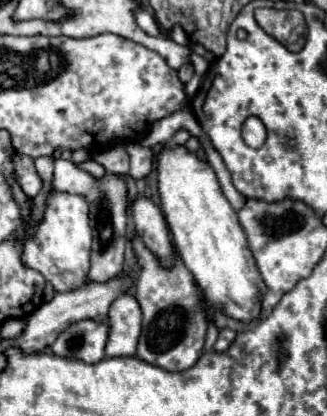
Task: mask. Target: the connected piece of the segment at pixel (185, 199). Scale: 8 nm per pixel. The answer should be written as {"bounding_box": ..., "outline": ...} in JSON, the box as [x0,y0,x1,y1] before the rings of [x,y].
{"bounding_box":[156,143,264,323],"outline":[[[176,143],[164,145],[156,159],[162,211],[182,261],[192,271],[196,283],[204,289],[204,295],[212,305],[222,307],[232,319],[246,323],[256,319],[264,283],[258,275],[254,257],[250,255],[236,211],[222,193],[214,169],[206,159],[188,151],[186,145]]]}

